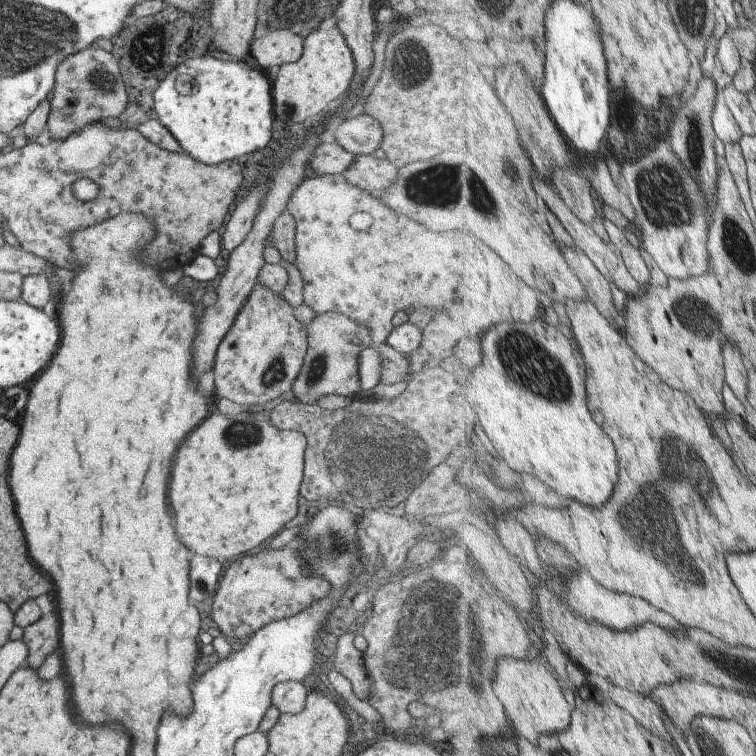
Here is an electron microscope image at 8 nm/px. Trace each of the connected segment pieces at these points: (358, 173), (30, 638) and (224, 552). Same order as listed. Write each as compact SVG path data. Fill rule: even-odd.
M372 155L356 157L351 168L342 175L355 186L380 198L382 190L392 186L398 176L396 168L387 159L379 160Z
M52 610L46 616L42 616L38 622L26 627L22 640L29 649L26 665L38 670L46 660L46 656L52 650L56 650L60 644L58 612Z
M247 409L236 418L226 418L224 414L212 414L210 418L206 418L178 448L170 476L172 494L168 494L168 498L174 510L174 526L180 540L196 554L214 556L220 561L253 551L278 531L284 530L288 522L298 514L300 504L299 489L308 445L306 436L299 431L275 428L267 413L252 414ZM228 436L244 436L242 440L238 440L242 452L236 454L236 450L232 450L232 446L228 444Z

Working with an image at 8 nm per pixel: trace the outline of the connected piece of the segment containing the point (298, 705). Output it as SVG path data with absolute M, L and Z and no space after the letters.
M306 680L278 683L272 690L271 704L277 707L281 714L300 713L305 708L307 697L312 689Z

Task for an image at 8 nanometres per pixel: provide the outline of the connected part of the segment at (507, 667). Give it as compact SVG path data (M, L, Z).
M501 657L496 670L494 688L496 694L506 705L512 722L511 732L524 736L534 744L540 744L544 734L563 733L570 730L572 724L572 706L564 696L557 674L540 659Z

